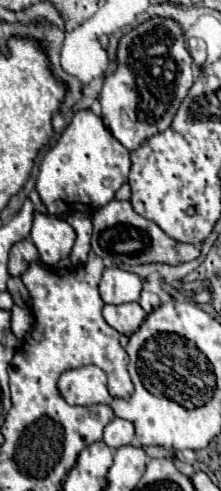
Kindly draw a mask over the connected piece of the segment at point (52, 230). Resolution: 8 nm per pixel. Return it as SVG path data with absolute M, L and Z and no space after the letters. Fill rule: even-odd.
M35 213L31 241L37 245L41 261L45 265L55 265L61 259L69 259L75 239L77 233L67 221L55 219L51 215Z

